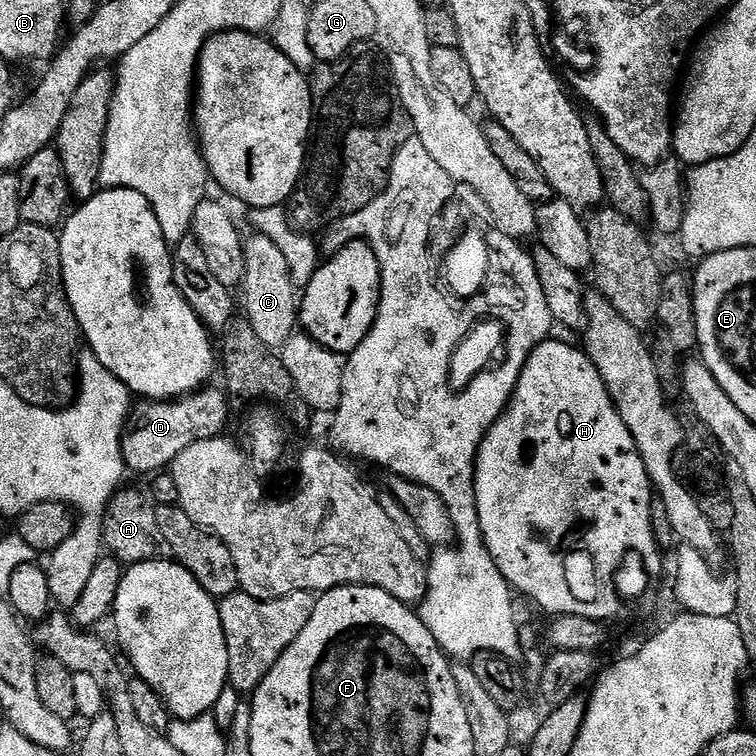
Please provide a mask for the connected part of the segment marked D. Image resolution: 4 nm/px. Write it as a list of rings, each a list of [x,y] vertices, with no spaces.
[[[204,388],[201,392],[189,391],[187,394],[176,397],[175,400],[144,400],[131,409],[124,425],[124,435],[120,438],[120,454],[124,460],[125,469],[132,472],[148,472],[156,474],[167,469],[172,460],[186,450],[186,446],[194,446],[194,442],[215,440],[221,435],[224,423],[228,420],[229,397],[216,388]]]

